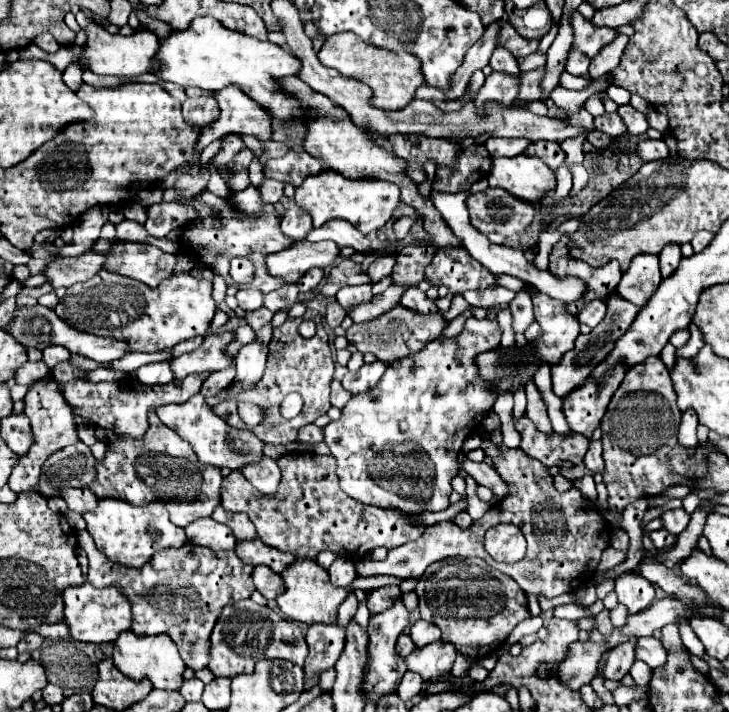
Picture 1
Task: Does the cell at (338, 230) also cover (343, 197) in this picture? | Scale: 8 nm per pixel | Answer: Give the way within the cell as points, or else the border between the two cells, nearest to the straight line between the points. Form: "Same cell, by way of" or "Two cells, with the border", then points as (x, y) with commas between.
Two cells, with the border (313, 228), (322, 228), (324, 224), (327, 224), (327, 221), (345, 220), (348, 221), (348, 224), (354, 225), (363, 235), (371, 238)

